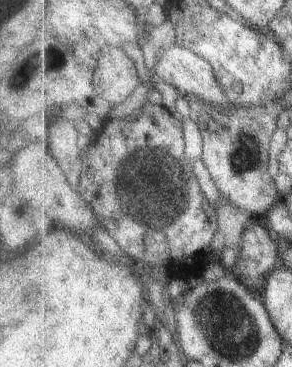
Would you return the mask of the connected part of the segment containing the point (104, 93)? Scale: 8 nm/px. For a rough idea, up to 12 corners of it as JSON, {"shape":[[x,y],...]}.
{"shape":[[104,46],[95,93],[116,106],[140,87],[120,46]]}

